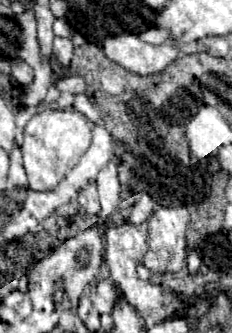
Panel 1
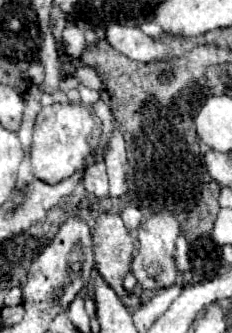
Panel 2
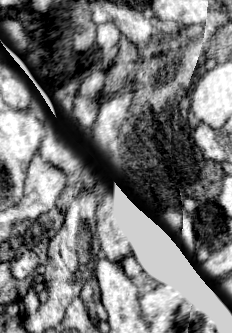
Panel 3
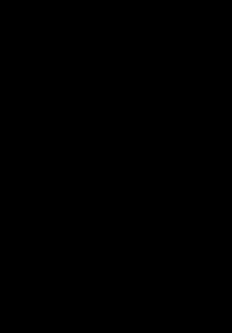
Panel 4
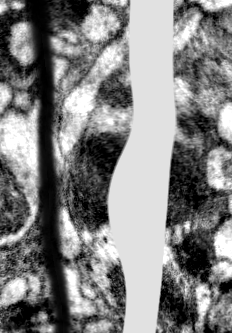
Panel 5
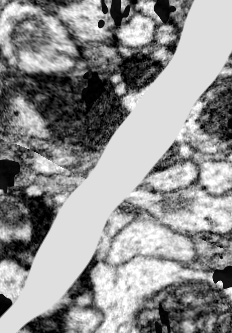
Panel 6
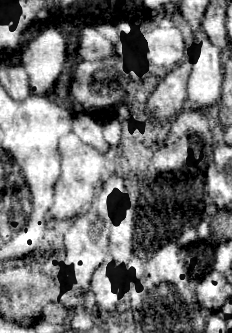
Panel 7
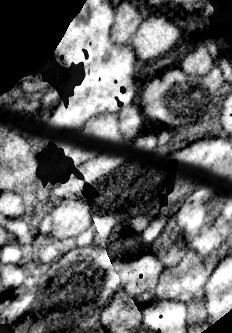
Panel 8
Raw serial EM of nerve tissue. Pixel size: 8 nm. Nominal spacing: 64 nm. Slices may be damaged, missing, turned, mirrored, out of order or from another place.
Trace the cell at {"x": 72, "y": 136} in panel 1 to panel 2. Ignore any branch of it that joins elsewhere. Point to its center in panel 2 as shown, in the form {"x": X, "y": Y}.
{"x": 60, "y": 142}

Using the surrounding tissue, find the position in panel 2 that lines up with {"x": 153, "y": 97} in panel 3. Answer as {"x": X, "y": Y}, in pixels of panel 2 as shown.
{"x": 156, "y": 99}

